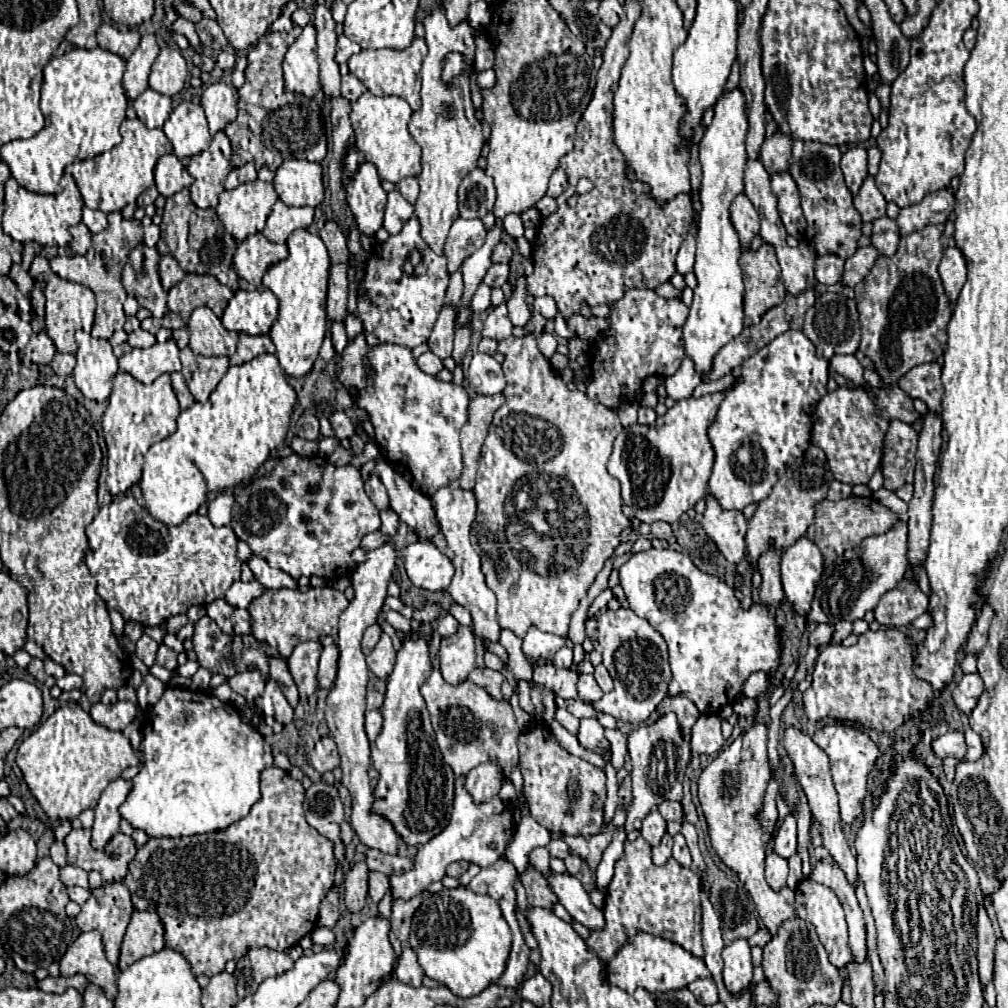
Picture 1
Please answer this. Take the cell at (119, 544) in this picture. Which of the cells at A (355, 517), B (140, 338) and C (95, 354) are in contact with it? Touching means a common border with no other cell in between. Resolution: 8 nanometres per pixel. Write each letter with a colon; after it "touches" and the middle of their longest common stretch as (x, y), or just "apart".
A: touches (233, 532)
B: apart
C: apart

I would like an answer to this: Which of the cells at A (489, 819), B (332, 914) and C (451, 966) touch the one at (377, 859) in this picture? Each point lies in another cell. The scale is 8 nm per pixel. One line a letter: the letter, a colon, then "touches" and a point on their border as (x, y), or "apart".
A: touches (404, 870)
B: apart
C: apart

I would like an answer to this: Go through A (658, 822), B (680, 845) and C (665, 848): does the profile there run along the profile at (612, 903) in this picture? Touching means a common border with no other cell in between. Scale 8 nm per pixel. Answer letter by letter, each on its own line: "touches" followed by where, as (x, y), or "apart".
A: touches (646, 841)
B: touches (681, 864)
C: touches (653, 861)

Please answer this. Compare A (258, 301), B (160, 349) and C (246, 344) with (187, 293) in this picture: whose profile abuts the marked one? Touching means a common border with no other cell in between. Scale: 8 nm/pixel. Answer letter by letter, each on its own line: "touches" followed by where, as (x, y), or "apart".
A: touches (227, 305)
B: apart
C: apart

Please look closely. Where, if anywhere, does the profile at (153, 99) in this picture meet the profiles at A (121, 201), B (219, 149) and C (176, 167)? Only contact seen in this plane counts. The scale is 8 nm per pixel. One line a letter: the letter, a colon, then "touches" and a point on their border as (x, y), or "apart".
A: touches (147, 126)
B: apart
C: apart

